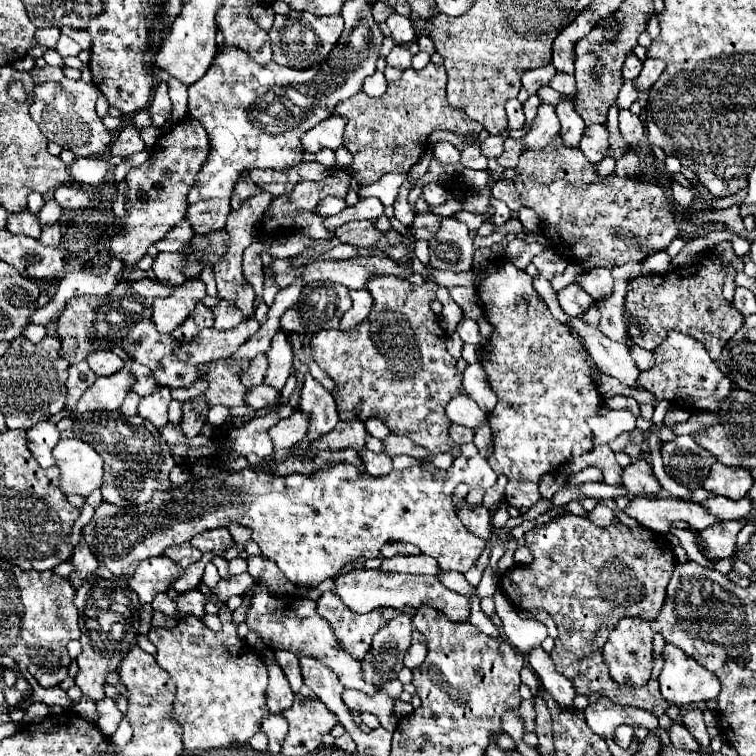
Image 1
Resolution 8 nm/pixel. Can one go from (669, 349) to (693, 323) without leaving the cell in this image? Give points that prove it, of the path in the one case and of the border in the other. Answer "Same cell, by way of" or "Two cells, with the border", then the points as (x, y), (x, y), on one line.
Two cells, with the border (665, 334), (669, 331), (680, 331), (682, 334), (698, 339), (705, 346), (707, 353), (717, 364), (717, 367), (724, 374), (727, 374)

